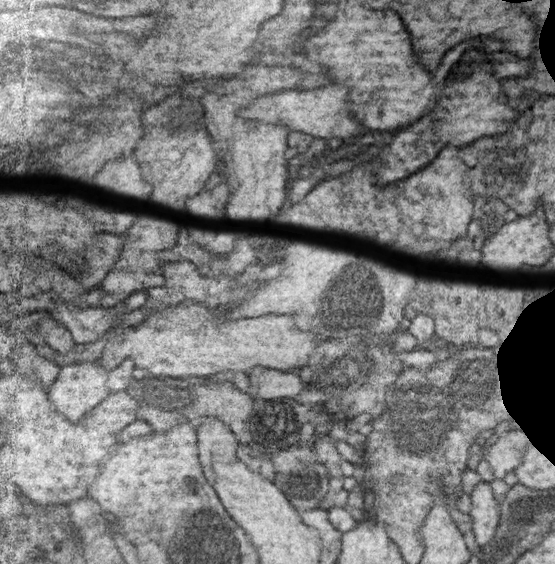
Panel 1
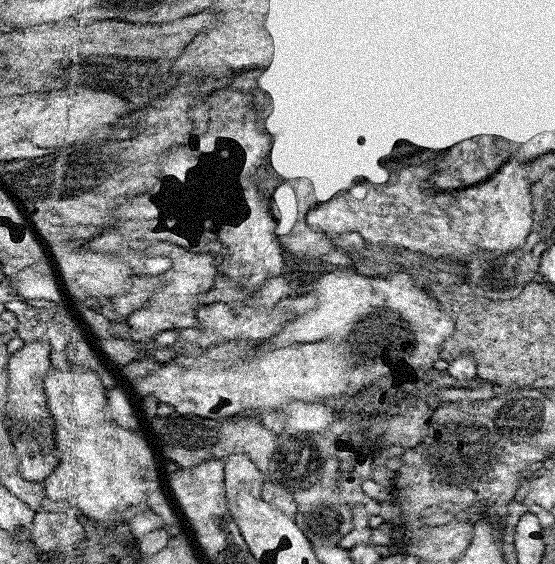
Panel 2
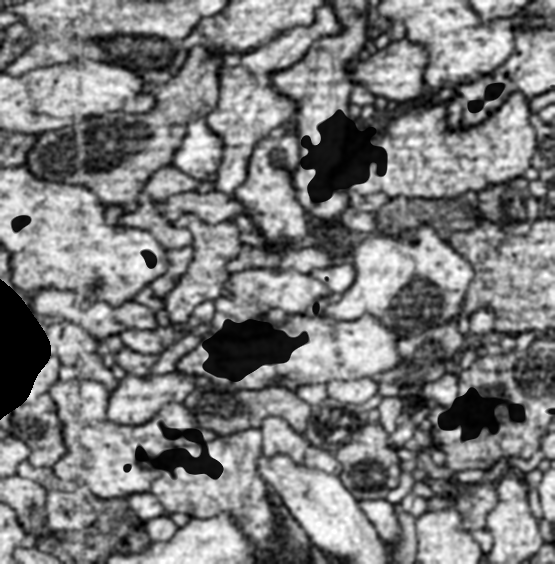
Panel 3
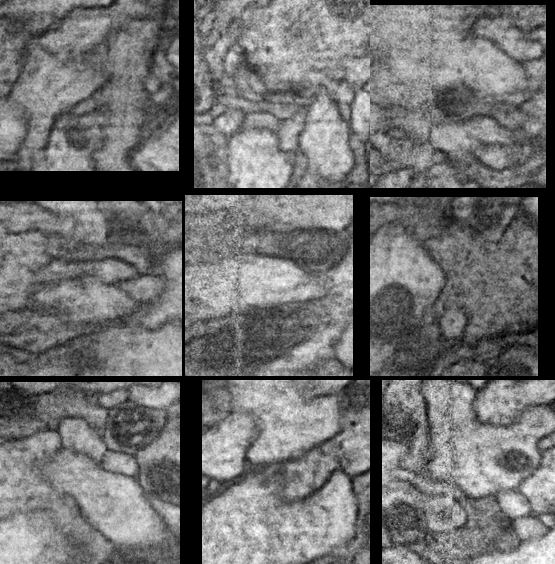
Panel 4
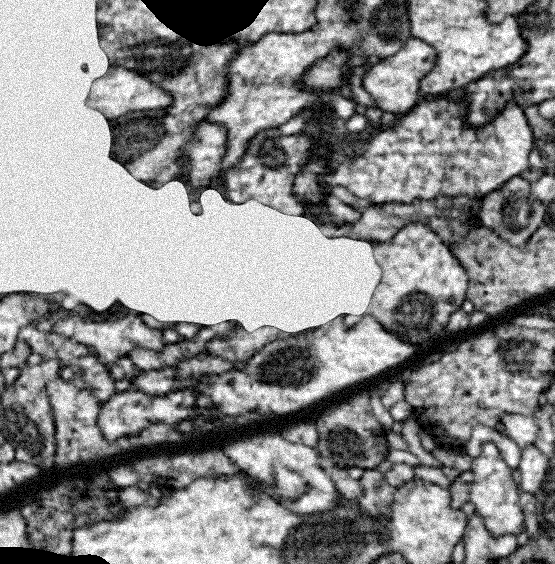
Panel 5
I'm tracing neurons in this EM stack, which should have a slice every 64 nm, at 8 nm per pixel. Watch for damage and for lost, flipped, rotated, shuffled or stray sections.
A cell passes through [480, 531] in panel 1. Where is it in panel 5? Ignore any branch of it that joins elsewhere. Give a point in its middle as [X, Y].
[534, 463]

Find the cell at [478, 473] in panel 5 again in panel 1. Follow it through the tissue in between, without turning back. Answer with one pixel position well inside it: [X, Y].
[446, 551]

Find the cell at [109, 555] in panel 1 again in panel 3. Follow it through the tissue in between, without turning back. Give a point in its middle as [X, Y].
[162, 529]

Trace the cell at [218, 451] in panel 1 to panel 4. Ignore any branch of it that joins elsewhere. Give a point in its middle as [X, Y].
[78, 436]

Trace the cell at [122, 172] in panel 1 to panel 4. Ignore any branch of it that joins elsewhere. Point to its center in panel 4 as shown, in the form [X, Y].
[6, 130]

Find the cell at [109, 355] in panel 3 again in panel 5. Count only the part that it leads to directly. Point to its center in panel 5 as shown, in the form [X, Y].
[124, 369]

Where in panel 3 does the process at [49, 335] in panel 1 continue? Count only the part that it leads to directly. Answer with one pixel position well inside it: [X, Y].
[135, 364]

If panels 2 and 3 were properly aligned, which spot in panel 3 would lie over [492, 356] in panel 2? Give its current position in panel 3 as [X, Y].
[508, 306]

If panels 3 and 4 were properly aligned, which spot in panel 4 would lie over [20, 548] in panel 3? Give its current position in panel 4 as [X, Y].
[389, 548]

